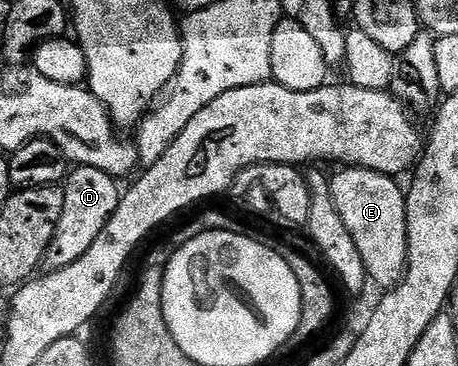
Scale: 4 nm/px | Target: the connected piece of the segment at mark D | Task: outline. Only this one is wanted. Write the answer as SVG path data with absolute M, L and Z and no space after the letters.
M77 166L70 169L63 189L63 212L57 221L55 232L51 236L51 244L45 252L44 265L49 270L67 268L67 264L75 264L91 244L95 244L99 232L103 232L103 224L111 220L115 208L119 204L123 190L118 179L112 178L107 172L99 172L99 168Z

